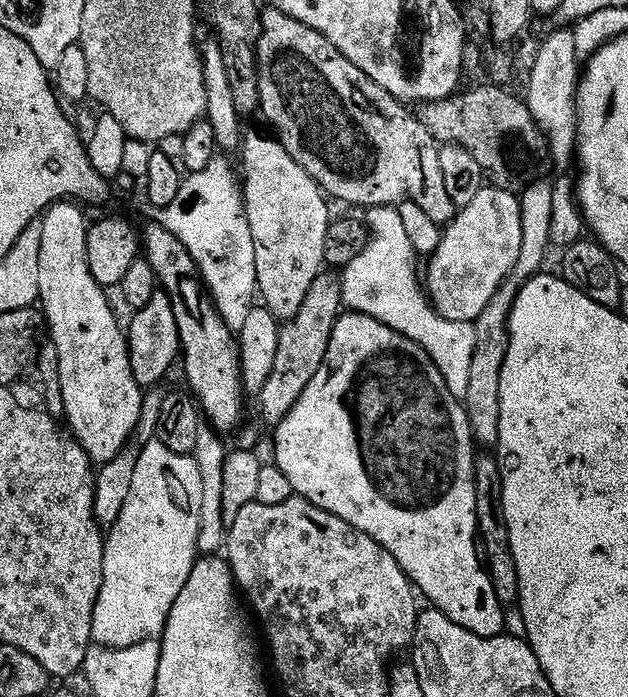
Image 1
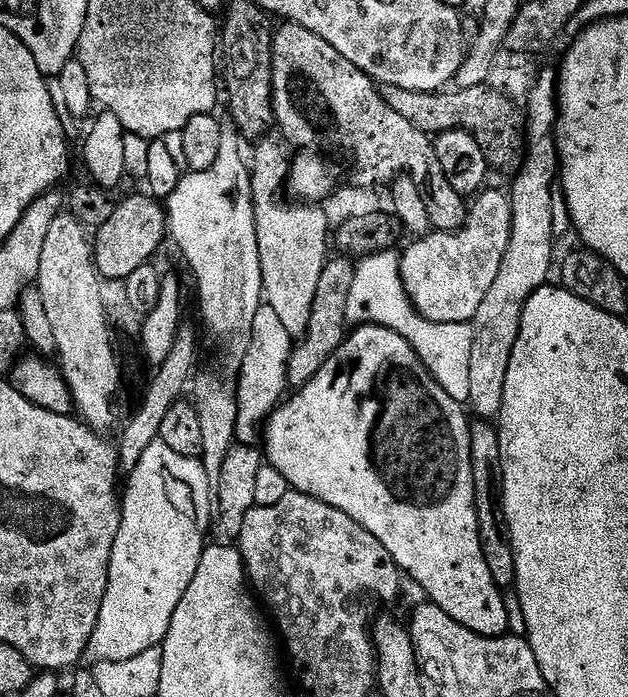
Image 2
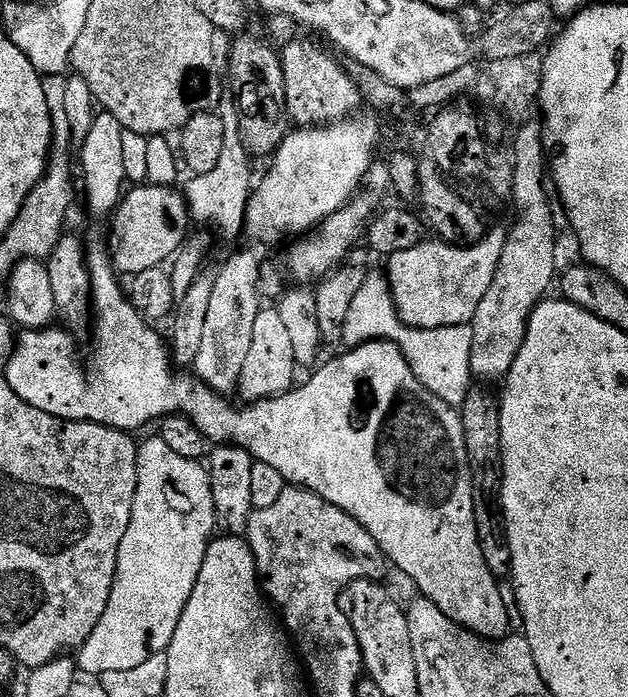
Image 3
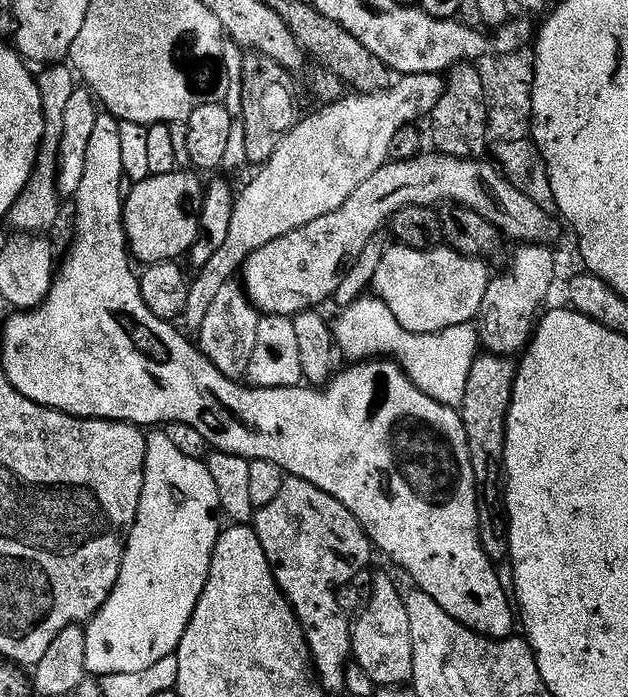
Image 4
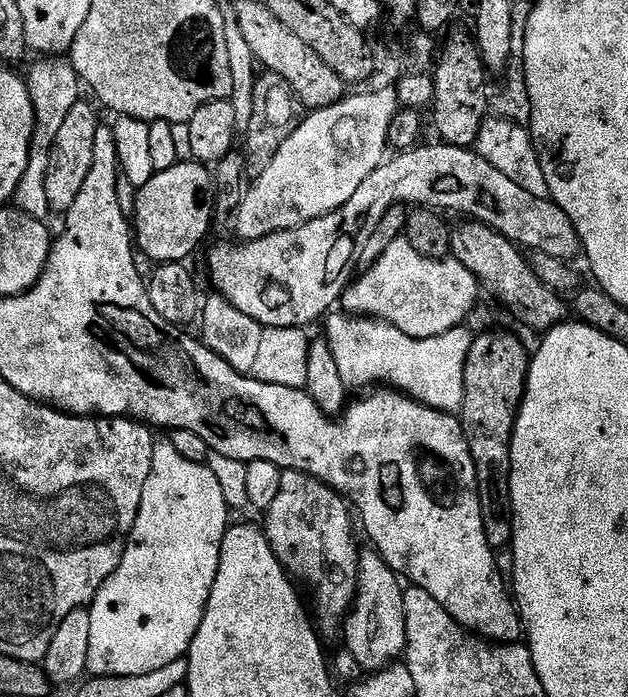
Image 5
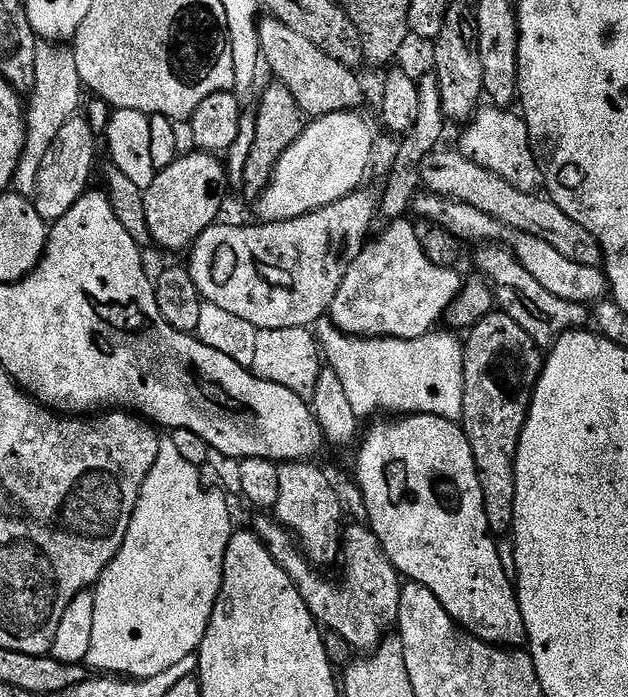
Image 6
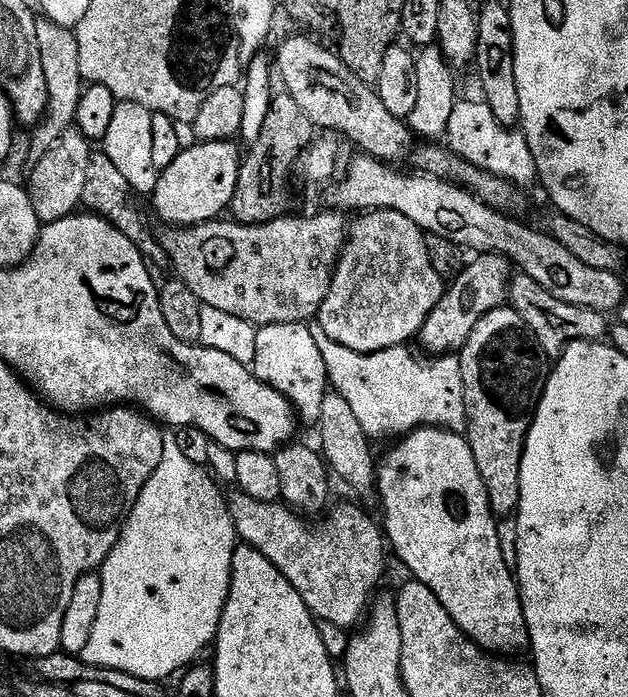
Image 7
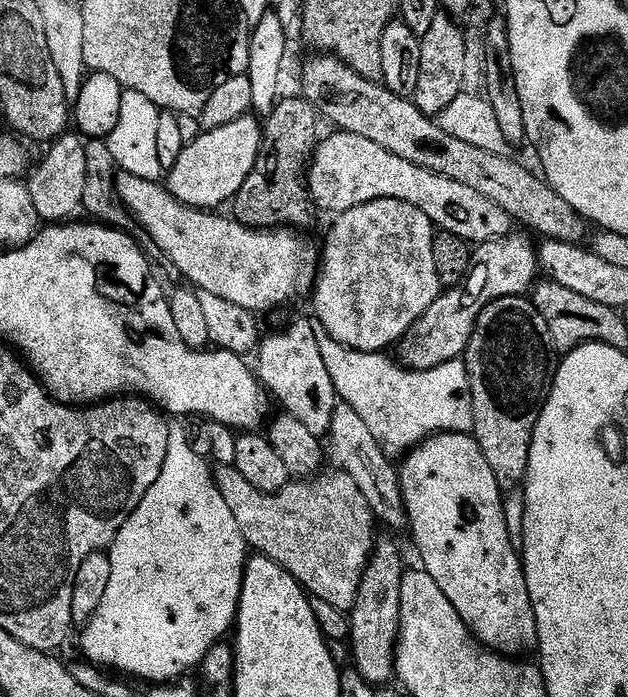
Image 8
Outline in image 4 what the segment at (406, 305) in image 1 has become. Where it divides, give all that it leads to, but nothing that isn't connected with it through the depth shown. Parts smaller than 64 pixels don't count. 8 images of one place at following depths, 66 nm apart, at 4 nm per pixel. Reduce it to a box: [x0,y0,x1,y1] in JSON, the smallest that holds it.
[332,294,481,409]

